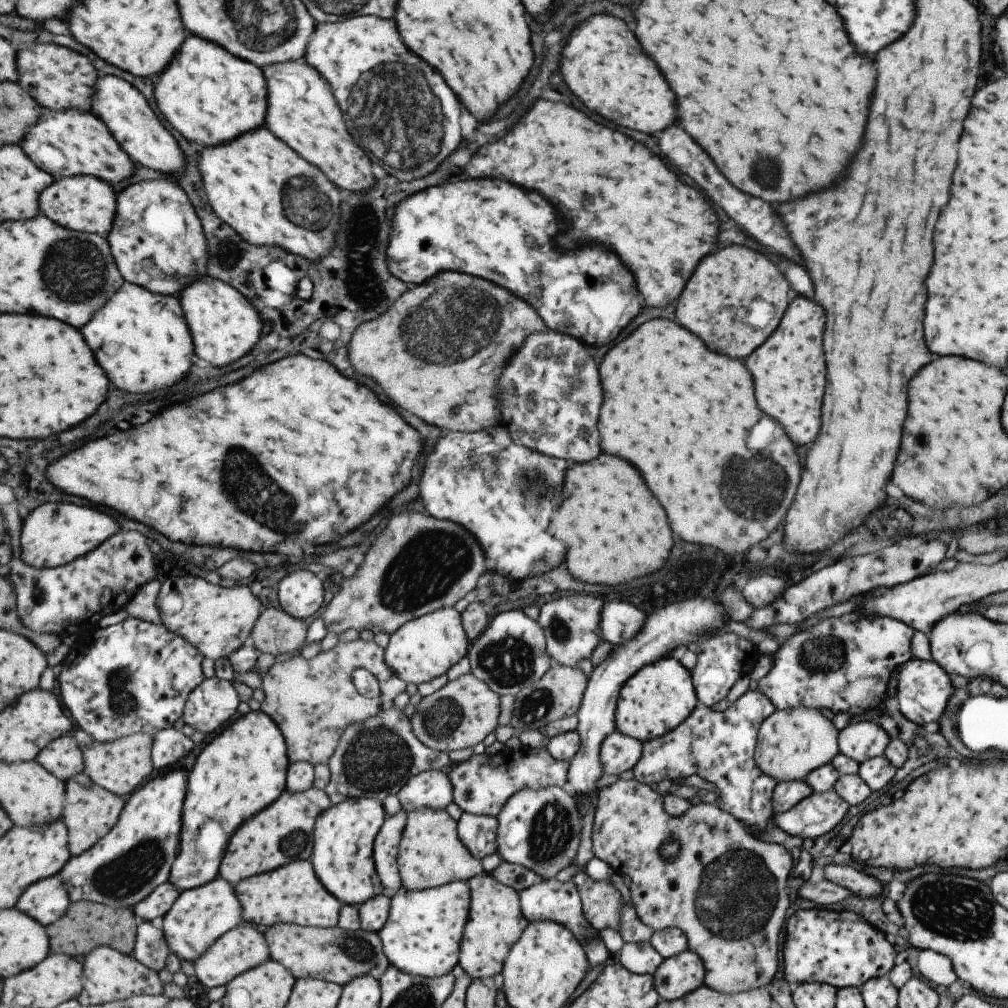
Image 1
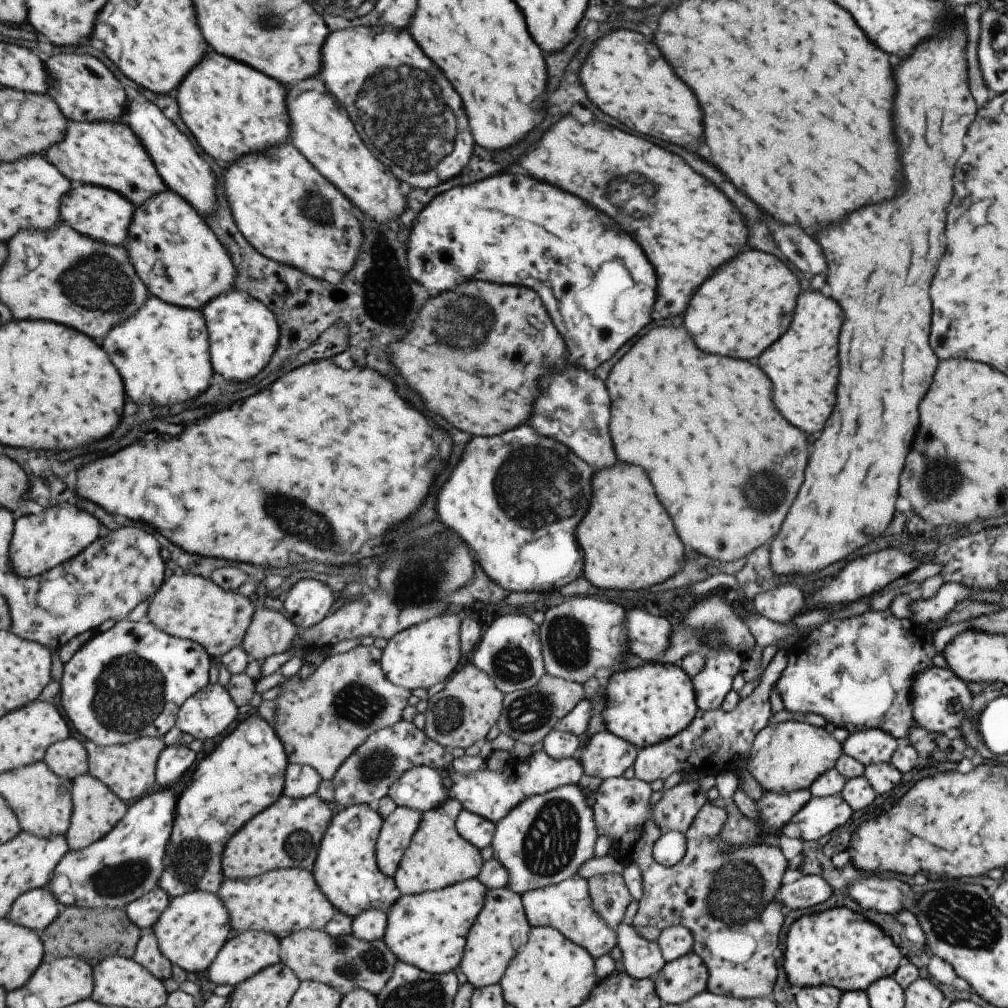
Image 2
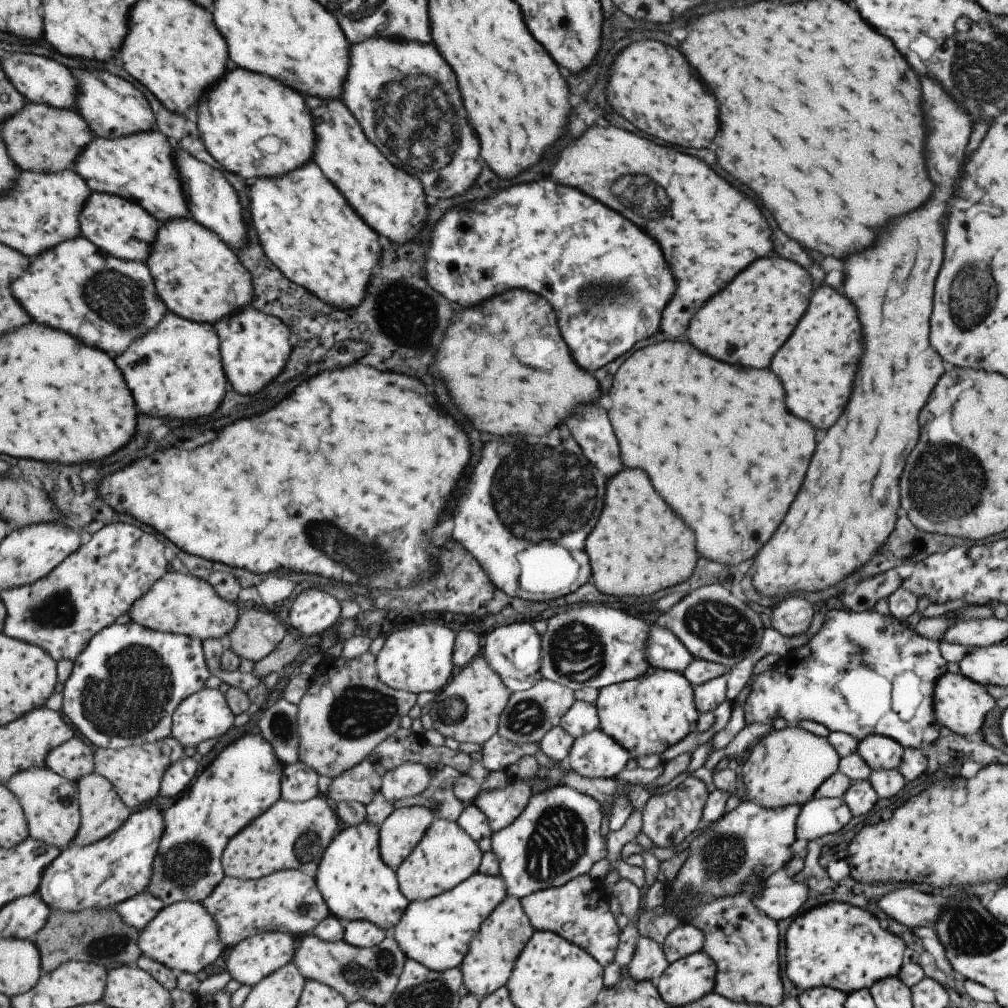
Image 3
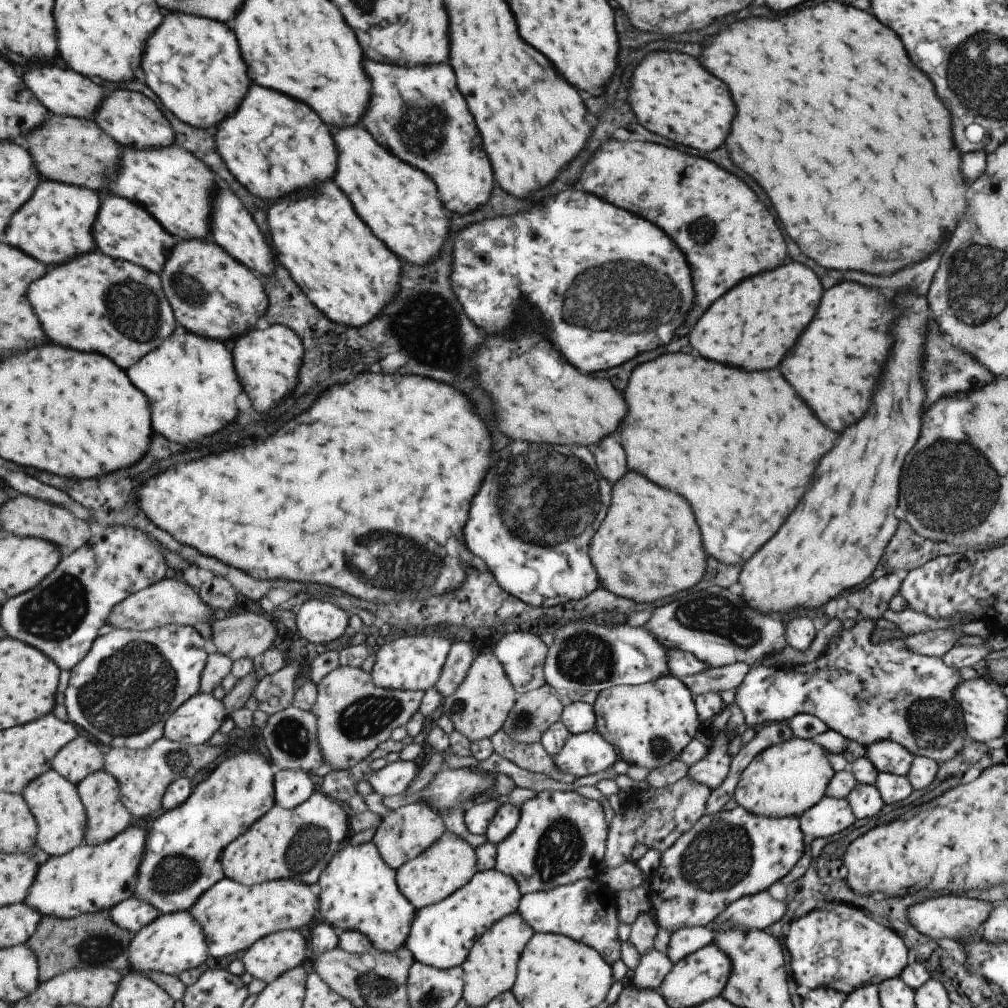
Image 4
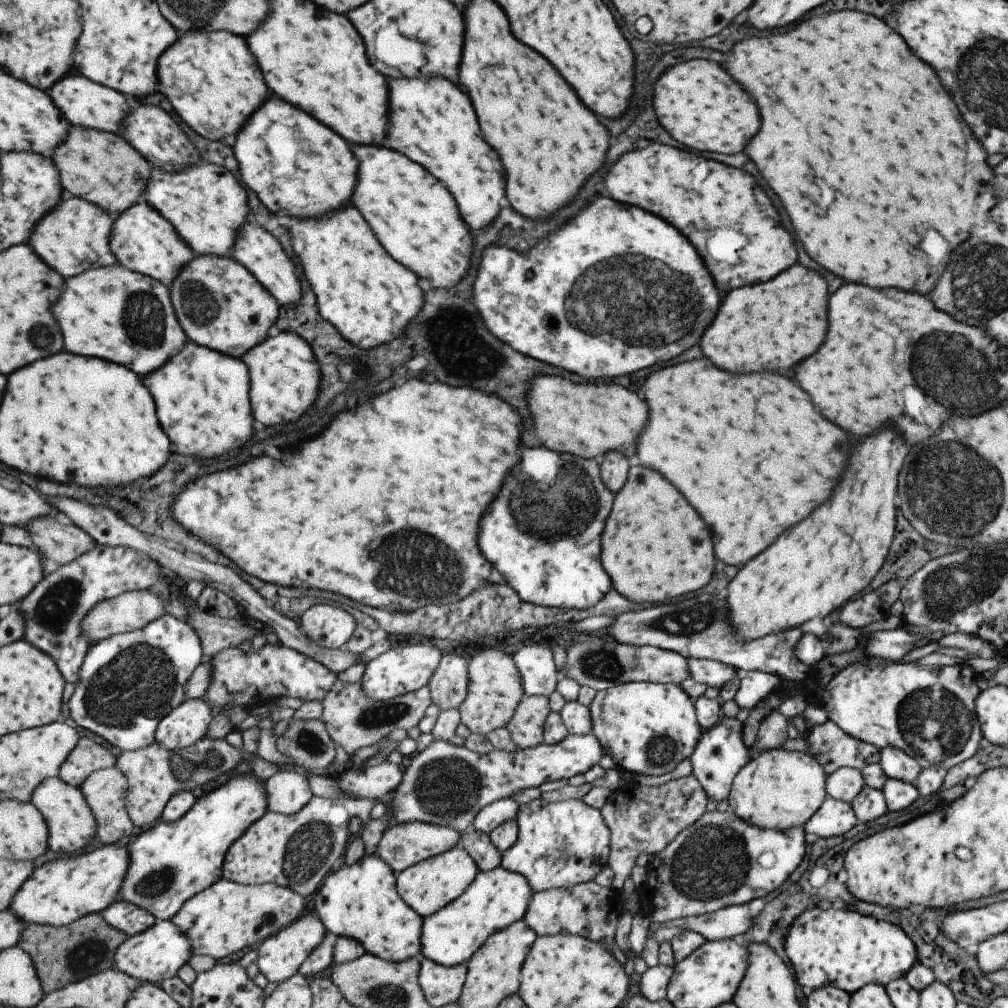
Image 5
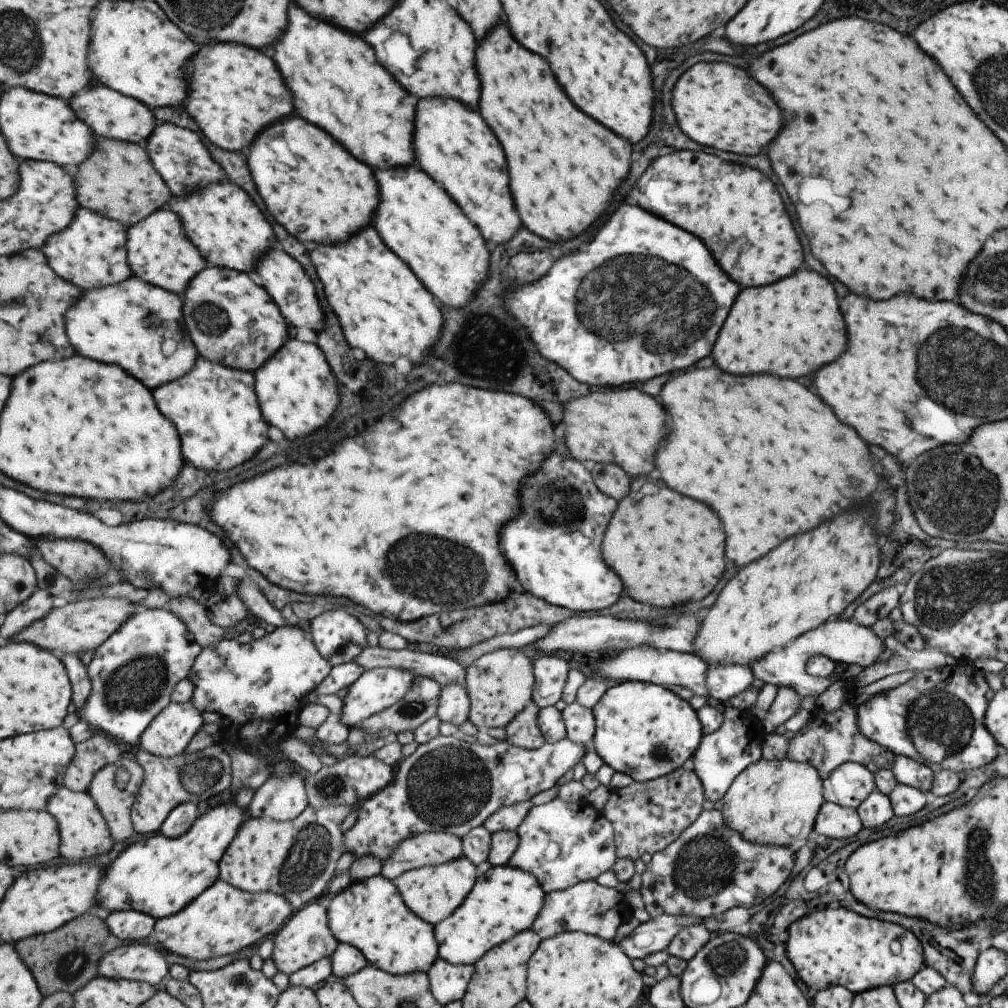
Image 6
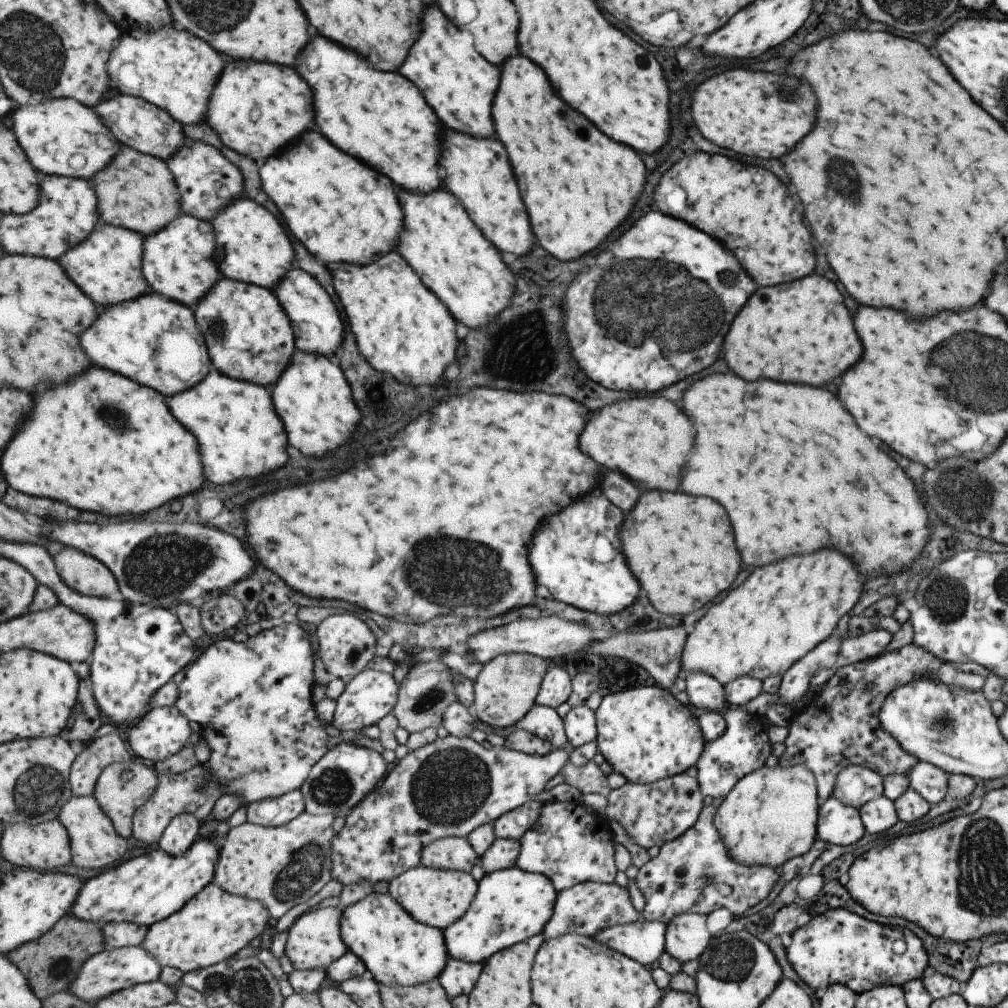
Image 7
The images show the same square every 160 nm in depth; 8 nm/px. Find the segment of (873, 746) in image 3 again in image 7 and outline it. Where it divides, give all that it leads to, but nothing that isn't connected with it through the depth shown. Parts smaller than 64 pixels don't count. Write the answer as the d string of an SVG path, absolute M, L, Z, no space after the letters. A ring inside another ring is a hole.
M917 761L907 775L909 788L917 791L929 804L945 798L948 775L931 763Z

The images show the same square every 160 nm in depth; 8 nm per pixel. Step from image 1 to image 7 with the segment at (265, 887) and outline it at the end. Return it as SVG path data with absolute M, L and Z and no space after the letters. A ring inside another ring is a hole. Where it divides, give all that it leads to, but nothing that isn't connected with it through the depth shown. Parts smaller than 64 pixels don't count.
M211 882L179 912L150 926L141 947L149 951L163 968L175 967L184 973L193 972L232 959L239 950L243 950L243 946L251 944L265 930L269 917L271 913L263 902L234 895L217 883Z

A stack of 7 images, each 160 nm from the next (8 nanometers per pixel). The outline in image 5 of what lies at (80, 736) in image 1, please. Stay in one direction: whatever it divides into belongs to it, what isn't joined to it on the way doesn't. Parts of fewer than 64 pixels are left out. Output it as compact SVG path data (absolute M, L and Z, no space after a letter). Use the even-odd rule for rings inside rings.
M201 739L187 748L169 750L162 744L153 743L151 746L119 752L117 766L128 776L128 811L137 828L153 827L163 816L169 801L178 792L192 791L207 782L215 780L221 774L221 760L223 760L223 774L231 774L238 764L249 759L254 764L254 772L261 781L270 779L281 772L284 767L252 755L245 748L238 750L227 740Z

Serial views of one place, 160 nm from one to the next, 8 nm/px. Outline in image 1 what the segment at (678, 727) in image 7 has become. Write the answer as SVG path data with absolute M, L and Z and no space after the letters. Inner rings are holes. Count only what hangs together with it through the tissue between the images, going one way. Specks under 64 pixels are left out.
M665 656L641 667L621 685L614 710L614 725L617 732L642 743L675 728L697 704L690 672L673 657Z

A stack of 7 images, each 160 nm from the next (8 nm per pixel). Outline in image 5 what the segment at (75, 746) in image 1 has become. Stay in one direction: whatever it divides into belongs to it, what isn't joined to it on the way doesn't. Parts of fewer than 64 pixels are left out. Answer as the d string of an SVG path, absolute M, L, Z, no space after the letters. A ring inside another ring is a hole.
M83 736L63 763L59 777L74 787L80 787L95 771L114 767L117 761L107 746L95 738Z

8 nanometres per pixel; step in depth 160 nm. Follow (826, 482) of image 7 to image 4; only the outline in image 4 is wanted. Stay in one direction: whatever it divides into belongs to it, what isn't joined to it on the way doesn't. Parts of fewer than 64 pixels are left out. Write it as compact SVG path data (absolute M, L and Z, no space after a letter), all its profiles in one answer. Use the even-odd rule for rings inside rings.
M665 354L665 356L659 356L657 360L637 366L629 376L623 396L625 396L629 412L617 430L617 438L625 450L627 468L641 472L645 478L649 478L651 482L655 482L663 488L677 490L689 502L693 516L697 520L699 532L701 532L701 542L703 542L705 552L709 556L713 556L715 560L719 560L721 564L737 564L741 560L747 560L749 556L753 556L753 552L759 546L763 546L777 532L777 528L785 520L785 510L789 514L795 508L795 504L803 496L809 480L813 478L813 470L819 462L819 456L829 452L829 448L833 448L833 444L835 444L835 432L825 428L823 424L819 424L819 420L811 414L811 410L803 404L803 400L799 400L799 396L793 392L793 388L783 380L783 376L777 368L763 370L763 372L743 372L743 370L727 368L727 366L721 366L721 364L709 362L699 356L691 356L691 354Z

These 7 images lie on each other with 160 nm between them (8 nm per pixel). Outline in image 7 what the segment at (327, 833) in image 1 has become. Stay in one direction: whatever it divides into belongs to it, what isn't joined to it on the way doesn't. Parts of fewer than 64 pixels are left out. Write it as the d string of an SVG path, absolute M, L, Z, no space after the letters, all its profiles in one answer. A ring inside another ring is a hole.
M389 891L384 894L371 893L367 898L353 906L344 908L341 919L342 936L345 944L357 956L360 956L375 980L384 985L414 987L438 979L445 970L451 956L443 929L423 924L404 906L397 902Z

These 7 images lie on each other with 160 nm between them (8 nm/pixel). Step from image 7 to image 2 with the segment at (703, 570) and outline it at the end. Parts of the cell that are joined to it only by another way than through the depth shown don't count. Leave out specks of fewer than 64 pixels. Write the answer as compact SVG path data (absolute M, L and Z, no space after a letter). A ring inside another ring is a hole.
M623 462L593 474L593 498L587 516L575 530L583 552L583 576L605 590L643 590L679 572L685 550L663 506L657 502L647 474Z

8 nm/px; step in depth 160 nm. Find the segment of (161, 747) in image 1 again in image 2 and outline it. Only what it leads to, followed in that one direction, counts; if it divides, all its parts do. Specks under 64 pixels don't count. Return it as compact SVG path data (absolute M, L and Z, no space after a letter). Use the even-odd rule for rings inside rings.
M185 744L166 746L157 763L156 782L162 788L171 788L195 766L197 753Z

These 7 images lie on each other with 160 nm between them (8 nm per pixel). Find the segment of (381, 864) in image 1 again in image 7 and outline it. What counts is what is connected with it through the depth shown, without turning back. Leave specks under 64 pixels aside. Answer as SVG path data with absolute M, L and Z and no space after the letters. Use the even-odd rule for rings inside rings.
M468 837L439 839L422 850L423 866L432 869L471 873L480 860Z

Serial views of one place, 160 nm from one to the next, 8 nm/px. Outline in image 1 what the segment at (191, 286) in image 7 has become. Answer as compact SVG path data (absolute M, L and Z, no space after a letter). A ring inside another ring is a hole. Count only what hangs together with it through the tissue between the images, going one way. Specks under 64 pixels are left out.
M77 175L56 179L40 196L42 214L67 228L109 236L118 209L118 194L108 182L89 175Z

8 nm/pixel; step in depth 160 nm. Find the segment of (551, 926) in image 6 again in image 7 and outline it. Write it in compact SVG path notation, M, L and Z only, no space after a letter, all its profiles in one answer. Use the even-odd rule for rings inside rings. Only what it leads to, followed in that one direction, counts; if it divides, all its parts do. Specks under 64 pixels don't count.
M587 881L574 884L557 894L552 918L545 923L540 935L545 939L555 939L567 933L592 937L596 932L613 925L624 925L641 919L637 910L631 906L629 893L625 887L617 885L615 881L610 883Z

